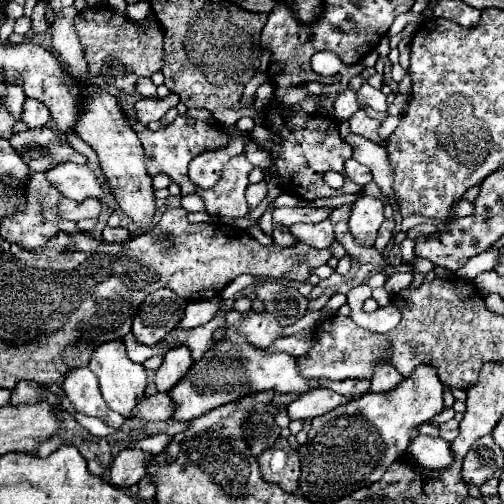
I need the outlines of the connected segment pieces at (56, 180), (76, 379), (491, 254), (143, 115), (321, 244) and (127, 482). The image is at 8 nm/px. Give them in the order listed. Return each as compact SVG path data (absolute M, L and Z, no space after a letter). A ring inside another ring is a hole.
M58 164L46 172L46 176L66 198L72 198L76 202L84 202L88 198L102 200L108 194L108 186L100 182L98 174L88 164Z
M86 366L72 368L64 376L62 390L66 392L68 400L72 402L72 406L78 412L82 412L86 416L102 418L112 428L120 428L124 424L124 416L118 416L104 404L104 398L98 388L98 380L96 380L96 376L92 376L92 372Z
M490 248L474 258L470 258L460 270L456 270L456 276L462 278L462 280L474 280L480 272L484 270L494 270L496 264L498 264L498 258L500 258L500 248Z
M168 96L164 100L158 98L142 98L134 104L134 112L136 112L136 120L142 122L144 126L150 124L152 120L160 120L172 106L176 106L180 100L178 96Z
M329 219L317 224L298 223L290 226L290 232L312 248L328 248L334 240L333 226Z
M122 450L110 466L110 482L118 488L138 484L146 476L144 460L148 460L148 456L150 454L142 450Z

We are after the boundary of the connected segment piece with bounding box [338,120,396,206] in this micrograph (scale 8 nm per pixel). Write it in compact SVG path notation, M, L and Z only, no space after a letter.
M342 120L338 128L340 128L340 134L344 136L344 140L348 140L348 144L350 144L352 150L354 150L352 158L372 170L374 182L378 184L382 196L390 202L390 206L396 206L394 188L392 188L394 170L392 170L392 166L390 166L386 146L376 144L376 142L370 142L370 140L366 140L364 136L352 134L352 132L350 132L350 126L348 126L348 120Z

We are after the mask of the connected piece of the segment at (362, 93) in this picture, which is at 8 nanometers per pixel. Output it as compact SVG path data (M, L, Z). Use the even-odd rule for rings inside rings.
M364 84L358 90L358 102L360 102L360 108L372 108L376 112L386 112L388 110L386 96L380 90L372 88L370 84Z

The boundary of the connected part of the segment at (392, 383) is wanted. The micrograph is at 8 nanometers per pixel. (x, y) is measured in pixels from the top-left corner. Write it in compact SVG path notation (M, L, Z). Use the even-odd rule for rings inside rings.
M380 364L376 376L372 378L372 392L390 392L400 386L400 372L396 372L390 364Z

